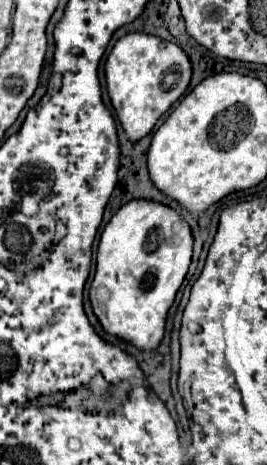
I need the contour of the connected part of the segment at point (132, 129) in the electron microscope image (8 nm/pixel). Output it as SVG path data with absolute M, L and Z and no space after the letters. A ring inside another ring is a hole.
M140 32L118 40L106 60L104 72L110 102L130 142L138 142L152 132L158 118L186 92L192 76L190 60L176 44Z

